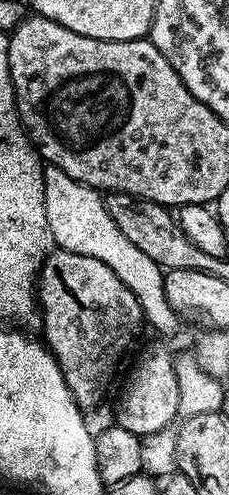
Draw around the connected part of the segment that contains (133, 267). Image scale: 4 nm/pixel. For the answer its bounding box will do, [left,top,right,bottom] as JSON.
[43,166,182,336]

